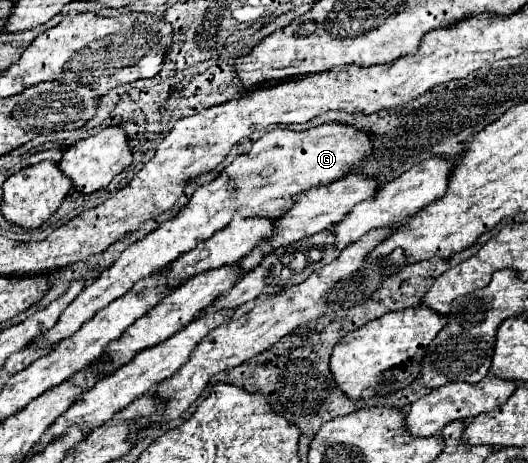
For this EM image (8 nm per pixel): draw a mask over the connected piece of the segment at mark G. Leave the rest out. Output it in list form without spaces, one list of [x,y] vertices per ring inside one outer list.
[[[322,124],[306,132],[272,130],[254,142],[248,154],[238,156],[214,182],[198,186],[190,202],[178,216],[164,222],[158,230],[146,238],[130,244],[110,270],[104,270],[94,282],[90,282],[78,298],[66,306],[58,322],[32,340],[34,346],[52,348],[64,338],[70,338],[84,322],[88,322],[98,310],[126,294],[138,280],[162,270],[174,262],[180,254],[196,248],[198,242],[208,240],[216,230],[222,230],[238,214],[242,218],[278,218],[292,206],[292,196],[306,192],[314,186],[326,186],[350,170],[354,162],[362,162],[370,152],[370,134],[358,134],[354,126]]]

